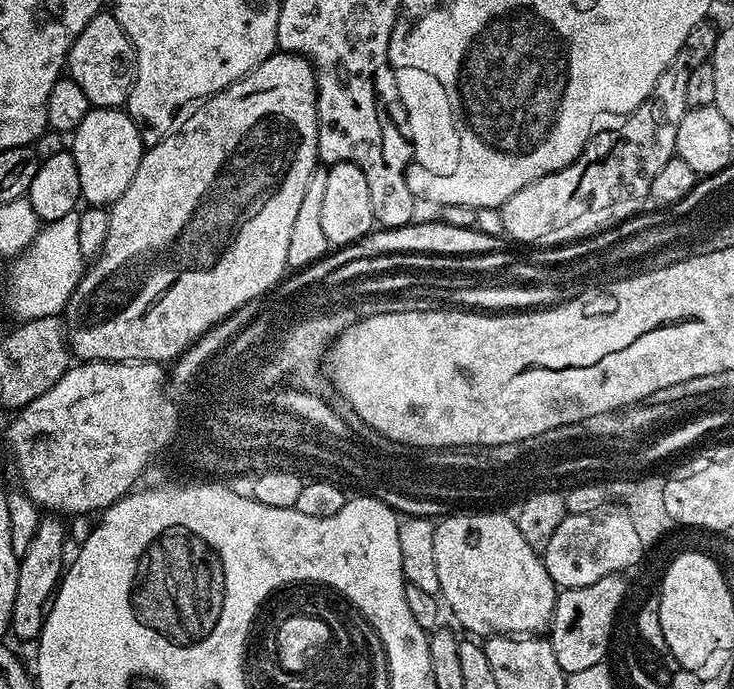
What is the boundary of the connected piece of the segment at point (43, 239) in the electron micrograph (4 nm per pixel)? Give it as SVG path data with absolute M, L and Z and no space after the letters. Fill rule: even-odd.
M71 212L66 214L66 218L45 223L28 249L11 261L12 269L8 272L8 312L17 316L17 321L60 316L70 302L70 294L74 294L86 267L86 259L78 246L79 220L79 215Z

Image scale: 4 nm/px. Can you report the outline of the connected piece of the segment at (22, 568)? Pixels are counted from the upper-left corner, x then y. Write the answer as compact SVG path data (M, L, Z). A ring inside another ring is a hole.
M48 514L41 519L38 530L34 530L34 538L30 538L30 546L19 557L20 565L18 566L18 590L14 594L14 610L12 611L12 623L10 625L11 635L16 635L20 640L39 641L40 631L44 625L46 609L50 601L60 586L60 577L66 571L66 556L64 560L64 543L69 543L70 532L59 515Z

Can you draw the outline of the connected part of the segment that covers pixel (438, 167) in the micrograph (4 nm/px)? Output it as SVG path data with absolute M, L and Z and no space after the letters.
M415 70L414 73L395 72L398 85L399 100L406 110L406 135L412 144L413 161L421 167L420 170L430 173L454 174L458 166L461 142L455 135L455 129L448 128L453 121L453 111L446 91L441 91L442 84L438 78L429 77Z

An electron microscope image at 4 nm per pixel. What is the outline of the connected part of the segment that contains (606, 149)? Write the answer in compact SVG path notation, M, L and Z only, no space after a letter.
M705 22L694 26L690 34L686 34L686 42L682 46L680 53L670 62L670 66L658 78L654 90L635 110L628 113L619 121L617 128L612 128L609 132L597 131L588 139L588 144L578 154L570 166L558 170L554 174L546 174L530 186L522 186L518 194L514 194L505 204L501 204L499 211L504 227L504 236L509 240L517 240L520 244L534 244L532 246L563 246L569 242L579 242L599 233L605 226L611 225L619 214L620 208L628 208L631 204L636 204L639 200L649 199L648 191L650 182L654 182L654 177L658 175L658 170L666 166L676 155L676 143L678 142L678 126L682 118L687 114L689 106L686 102L686 85L690 78L690 70L694 66L702 66L709 63L712 51L716 45L718 35L717 25Z

